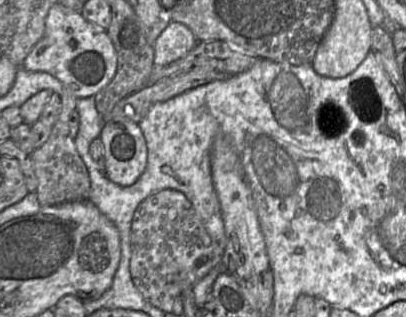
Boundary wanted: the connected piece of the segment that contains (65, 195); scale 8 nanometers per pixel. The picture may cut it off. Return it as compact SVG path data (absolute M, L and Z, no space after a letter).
M64 91L60 94L61 110L52 126L48 140L31 154L35 175L38 180L36 194L41 207L59 205L65 202L88 200L90 177L69 131L69 116L76 110L77 99Z

